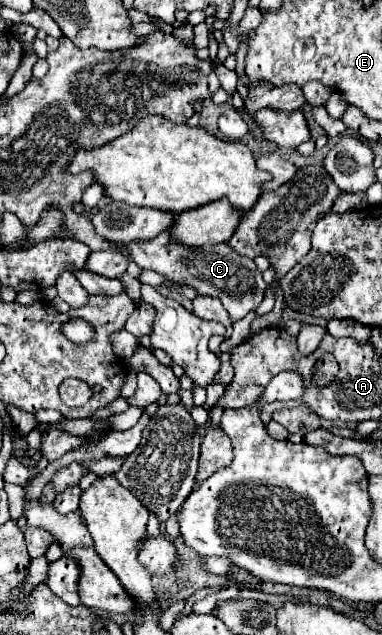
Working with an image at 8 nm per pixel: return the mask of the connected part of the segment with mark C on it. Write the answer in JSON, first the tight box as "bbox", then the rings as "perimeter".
{"bbox":[122,231,266,321],"perimeter":[[[162,231],[158,237],[142,243],[132,243],[130,247],[122,247],[130,253],[130,257],[142,267],[142,269],[154,269],[156,273],[166,275],[172,281],[196,287],[202,295],[212,295],[222,301],[226,311],[230,313],[232,321],[242,319],[248,311],[256,309],[260,305],[266,283],[262,279],[262,273],[258,271],[256,263],[248,257],[236,255],[226,243],[220,245],[204,245],[204,247],[186,247],[180,243],[174,243],[168,235],[168,231]]]}

